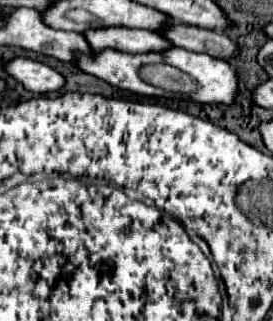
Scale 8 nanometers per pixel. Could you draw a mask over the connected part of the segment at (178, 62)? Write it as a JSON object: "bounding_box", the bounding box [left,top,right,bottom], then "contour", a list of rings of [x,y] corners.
{"bounding_box":[161,47,237,103],"contour":[[[173,47],[161,53],[163,63],[173,65],[187,75],[191,75],[199,89],[195,91],[195,99],[199,103],[233,103],[237,95],[237,75],[223,59],[215,59],[209,55],[191,53],[181,47]]]}

